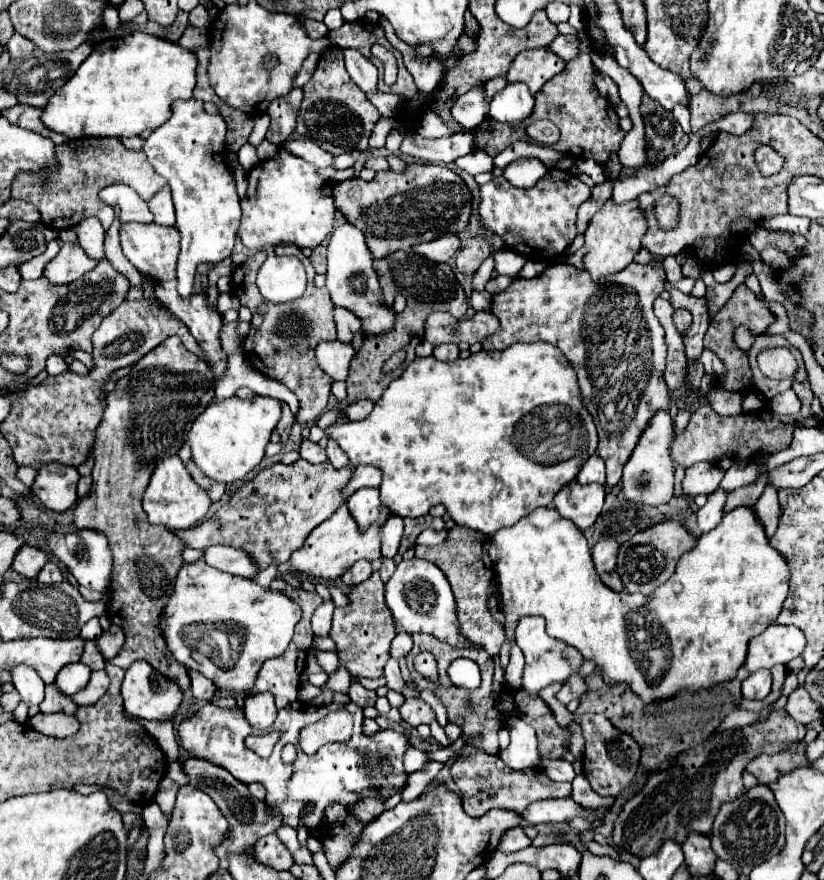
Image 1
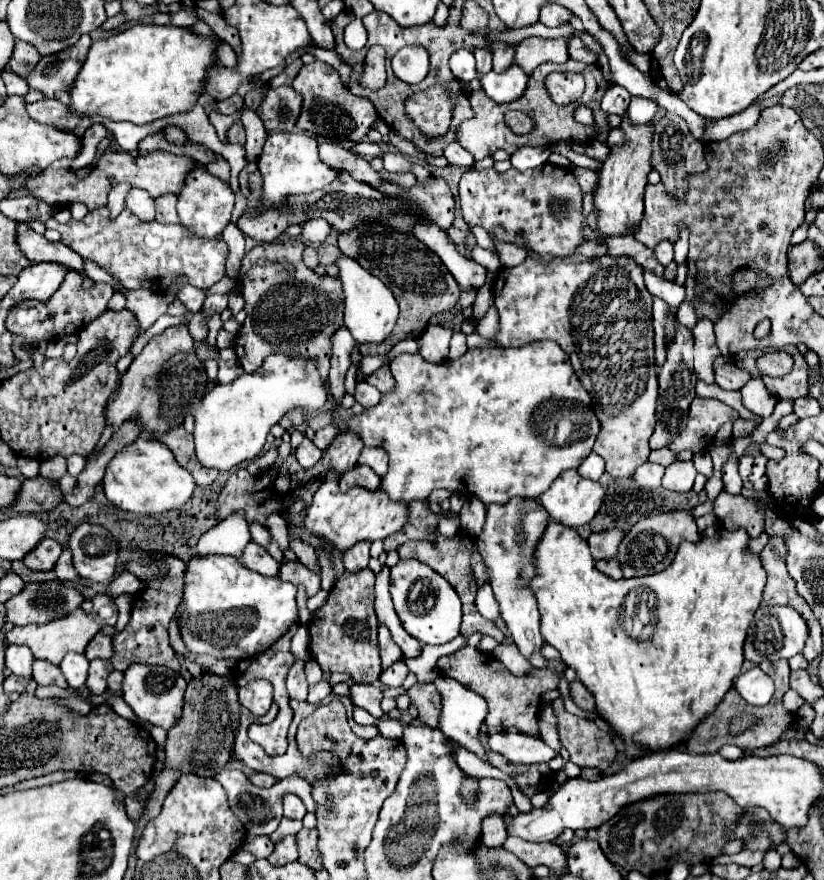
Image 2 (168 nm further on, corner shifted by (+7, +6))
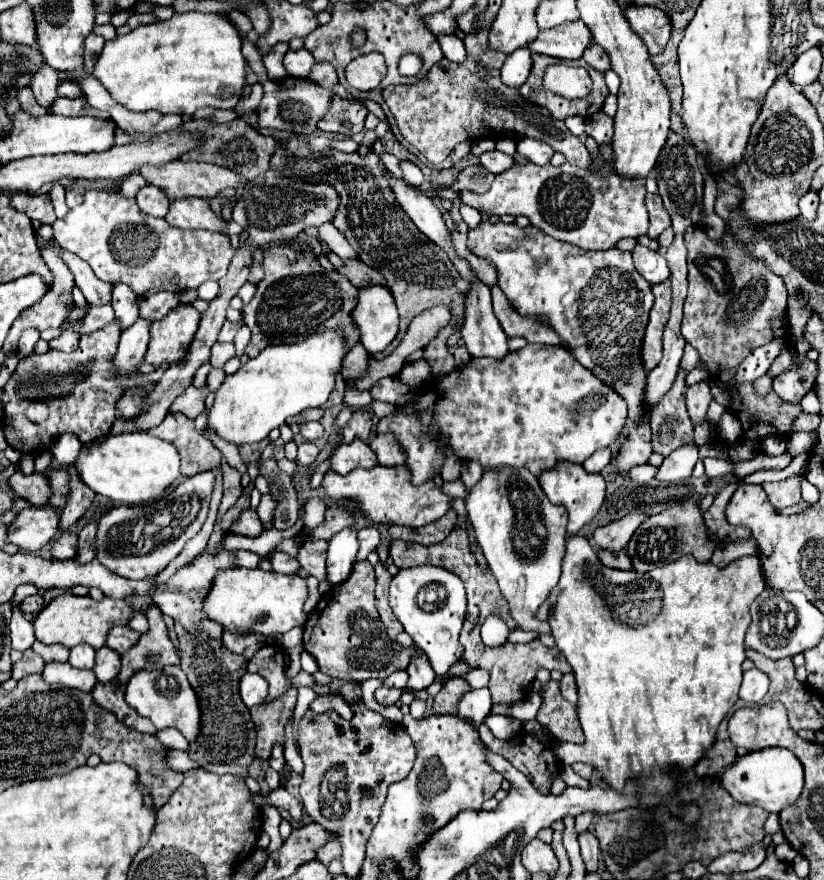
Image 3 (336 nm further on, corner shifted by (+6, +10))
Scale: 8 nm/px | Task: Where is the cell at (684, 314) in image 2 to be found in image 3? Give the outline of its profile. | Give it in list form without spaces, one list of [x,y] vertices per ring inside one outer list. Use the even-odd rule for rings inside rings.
[[[687,342],[687,344],[685,344],[685,354],[683,354],[683,360],[681,360],[681,368],[691,370],[691,368],[697,364],[697,360],[699,360],[699,352]]]

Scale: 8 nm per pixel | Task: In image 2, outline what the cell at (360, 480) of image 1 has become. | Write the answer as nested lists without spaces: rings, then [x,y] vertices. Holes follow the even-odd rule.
[[[366,446],[360,454],[360,460],[358,464],[366,464],[370,466],[376,474],[384,476],[386,470],[388,470],[388,454],[384,448],[372,448],[372,446]]]

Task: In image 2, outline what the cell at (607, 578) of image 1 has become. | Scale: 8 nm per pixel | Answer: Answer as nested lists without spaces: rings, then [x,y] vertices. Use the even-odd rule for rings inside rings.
[[[612,558],[612,560],[598,560],[596,568],[600,572],[608,574],[610,578],[622,578],[622,568],[620,568],[620,562],[616,558]]]

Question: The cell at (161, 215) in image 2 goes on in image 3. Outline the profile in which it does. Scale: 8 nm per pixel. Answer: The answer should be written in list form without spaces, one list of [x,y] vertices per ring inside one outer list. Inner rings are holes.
[[[203,198],[171,200],[165,220],[177,228],[203,228],[223,232],[223,222],[215,216]]]

